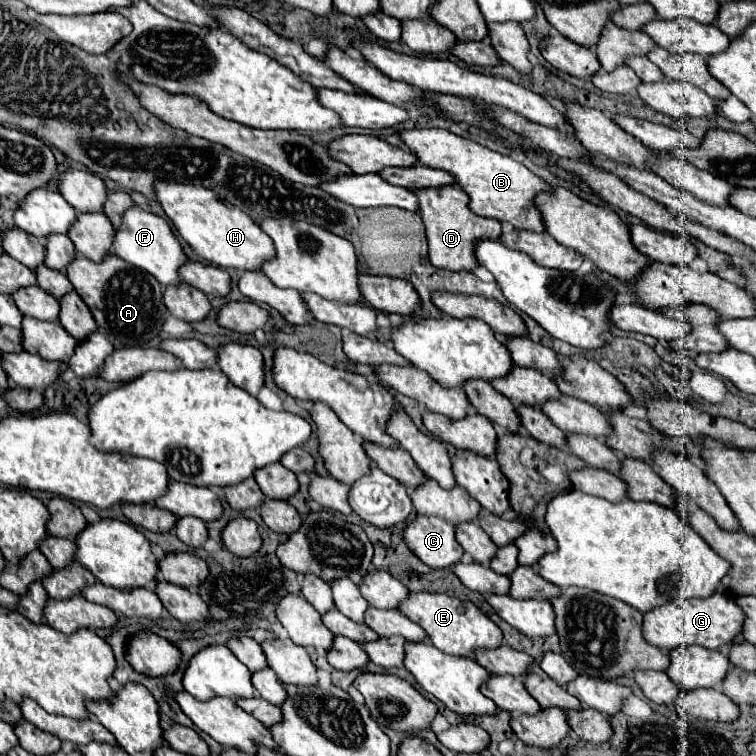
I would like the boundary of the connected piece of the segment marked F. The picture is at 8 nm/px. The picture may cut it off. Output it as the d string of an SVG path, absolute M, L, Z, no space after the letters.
M139 207L127 209L123 213L121 225L115 229L111 249L123 261L151 273L161 285L177 285L181 281L181 277L177 275L177 269L181 267L181 263L187 261L187 255L183 253L183 247L173 235L167 221L149 211L143 211Z

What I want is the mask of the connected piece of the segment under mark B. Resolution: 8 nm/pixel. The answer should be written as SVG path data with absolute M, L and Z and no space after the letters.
M409 129L401 133L401 139L407 143L411 153L417 155L421 165L449 171L455 177L457 185L471 197L469 207L477 215L507 221L515 229L527 229L535 233L545 231L541 211L535 207L533 199L539 193L549 191L549 185L521 163L513 161L507 155L491 151L475 141L457 137L445 129Z

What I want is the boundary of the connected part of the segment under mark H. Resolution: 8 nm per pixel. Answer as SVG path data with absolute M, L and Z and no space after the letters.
M157 179L153 189L159 205L173 221L177 233L207 263L217 267L233 267L237 271L259 271L261 263L273 257L273 241L259 229L259 225L239 207L217 201L211 189L163 179Z

